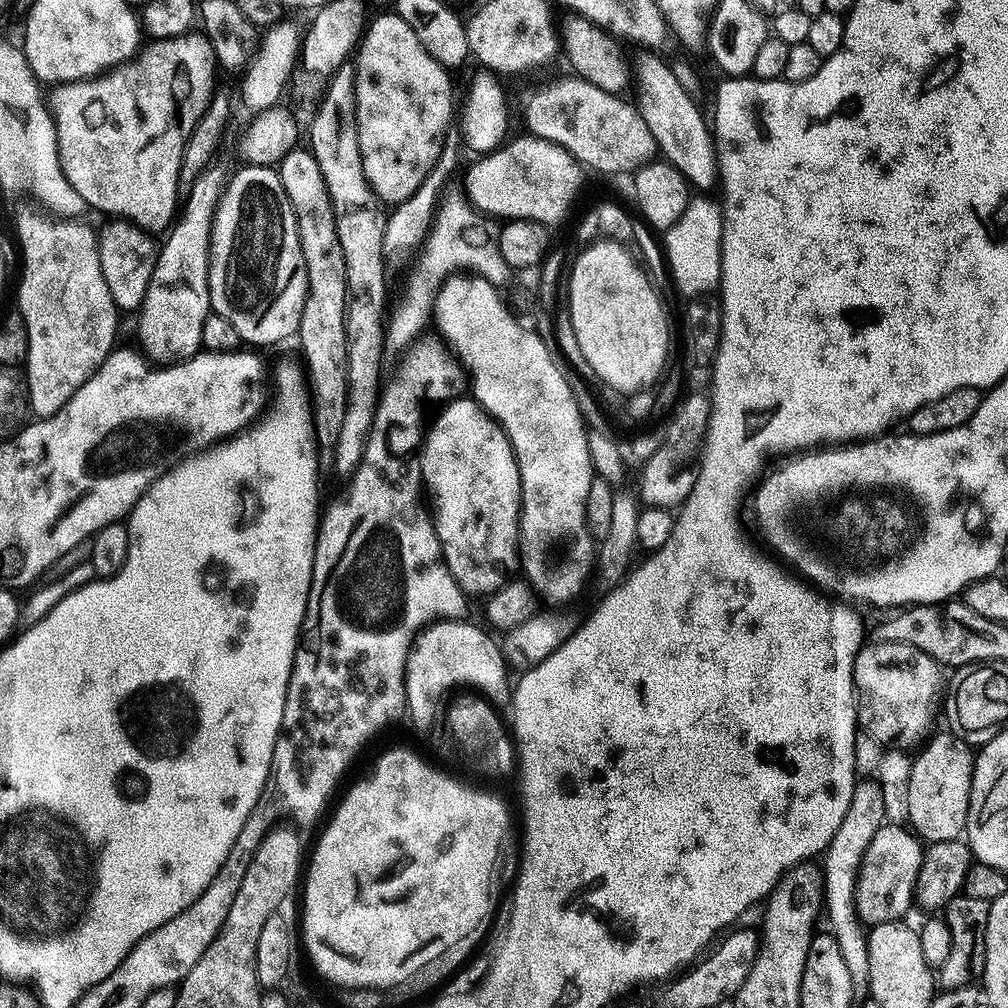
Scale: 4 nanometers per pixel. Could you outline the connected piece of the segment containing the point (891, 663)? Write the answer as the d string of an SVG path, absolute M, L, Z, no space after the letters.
M872 642L861 647L852 667L859 727L889 749L911 750L923 745L933 731L936 711L939 713L942 708L946 676L944 680L940 672L943 672L941 665L914 646Z

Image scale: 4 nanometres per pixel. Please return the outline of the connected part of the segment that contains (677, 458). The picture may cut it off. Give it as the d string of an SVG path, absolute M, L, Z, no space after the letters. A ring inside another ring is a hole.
M692 392L684 398L671 409L668 429L662 432L663 447L642 464L638 496L649 508L676 510L680 503L683 505L687 501L696 485L698 450L703 449L706 443L712 402L705 393L703 396L700 392Z

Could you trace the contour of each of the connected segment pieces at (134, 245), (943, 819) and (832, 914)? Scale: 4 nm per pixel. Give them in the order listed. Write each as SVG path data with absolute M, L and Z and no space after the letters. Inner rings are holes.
M119 218L107 221L108 225L98 232L100 241L100 261L102 262L102 278L106 278L106 286L110 286L110 298L121 313L135 313L146 298L150 286L150 278L154 274L154 266L158 255L158 244L151 235L141 231L136 225Z
M948 730L935 736L919 749L920 757L912 760L908 794L911 831L921 841L931 843L959 840L965 835L968 792L974 767L974 752L965 740Z
M872 778L861 779L855 788L846 818L838 828L838 833L822 854L822 885L825 913L828 912L830 935L838 942L842 958L849 967L852 996L862 1002L869 997L869 946L867 931L856 911L854 896L863 854L875 838L878 829L885 823L884 796L881 786Z

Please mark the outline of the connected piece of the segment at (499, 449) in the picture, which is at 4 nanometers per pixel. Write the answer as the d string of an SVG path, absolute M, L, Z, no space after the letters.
M453 398L443 405L444 408L436 416L436 421L431 421L430 427L427 429L426 435L422 441L422 447L418 452L420 462L420 479L423 487L432 495L432 504L430 500L430 515L436 525L436 533L440 539L440 545L444 551L444 560L448 563L452 576L460 583L465 593L486 592L485 594L493 594L499 591L506 583L504 575L508 572L508 563L511 565L516 559L516 515L518 514L518 502L520 501L520 471L516 465L516 457L512 455L512 447L507 437L501 432L499 425L490 419L482 411L475 399Z

